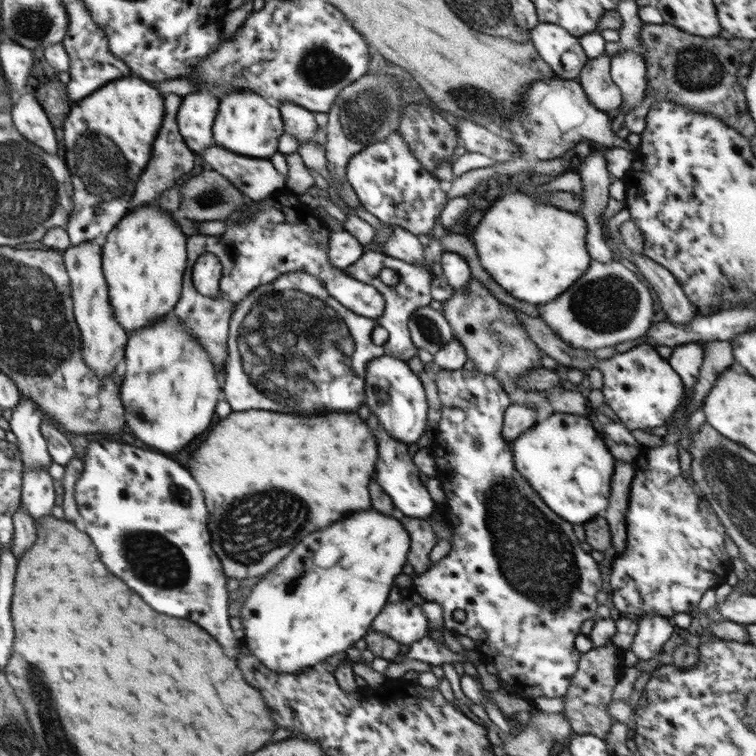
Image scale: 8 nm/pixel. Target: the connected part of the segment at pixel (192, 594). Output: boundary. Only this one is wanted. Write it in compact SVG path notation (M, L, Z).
M92 442L86 448L82 476L74 486L81 517L79 527L88 532L91 540L96 540L96 548L100 548L100 556L104 556L104 564L112 568L112 574L120 576L126 584L132 584L156 612L204 624L204 628L208 628L232 656L239 656L241 640L229 623L229 579L211 546L209 513L198 481L178 460L118 442Z

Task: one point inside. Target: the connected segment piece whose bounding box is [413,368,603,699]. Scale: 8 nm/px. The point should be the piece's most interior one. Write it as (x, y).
(524, 596)

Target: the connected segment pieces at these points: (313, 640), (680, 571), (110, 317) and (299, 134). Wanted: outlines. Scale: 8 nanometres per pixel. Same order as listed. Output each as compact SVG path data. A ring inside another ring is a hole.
M374 508L370 511L358 512L358 514L354 514L354 516L346 518L346 520L340 520L340 522L336 522L336 524L332 524L332 526L320 530L320 532L308 534L300 544L296 544L296 548L280 564L276 564L274 570L270 570L262 580L254 583L250 595L240 608L240 620L242 621L242 630L244 630L242 639L247 650L256 659L260 660L268 670L278 672L278 674L300 674L300 672L313 668L318 662L322 663L336 654L346 654L349 648L355 648L360 638L364 638L364 635L370 630L370 624L386 605L389 592L395 586L396 577L403 572L404 564L407 564L410 544L408 532L397 518L378 513Z
M695 342L684 343L673 348L667 361L684 384L684 390L686 390L684 391L684 402L680 403L674 418L661 431L664 443L654 448L642 448L634 462L636 470L630 485L630 500L625 517L626 547L623 552L616 555L610 576L612 604L622 614L658 614L658 616L668 619L672 619L678 612L693 615L704 594L725 582L733 568L731 559L725 550L725 527L716 517L710 504L704 501L704 497L695 493L694 489L697 486L695 481L682 475L680 469L678 442L690 431L688 430L688 413L684 411L684 407L688 403L696 382L698 382L703 351Z
M88 241L67 248L64 256L67 272L74 285L76 324L83 335L83 360L98 375L98 379L104 380L104 376L110 376L116 364L124 358L124 346L130 334L116 320L117 316L110 304L108 283L103 273L103 248Z
M292 102L278 105L283 120L284 130L297 138L298 144L307 144L316 140L316 131L320 127L314 113Z

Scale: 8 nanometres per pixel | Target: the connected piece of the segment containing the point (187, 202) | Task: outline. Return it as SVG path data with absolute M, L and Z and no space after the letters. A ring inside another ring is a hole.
M213 169L204 170L198 176L181 183L180 195L180 210L188 220L195 223L208 220L224 221L236 210L240 210L240 206L245 206L251 201Z

